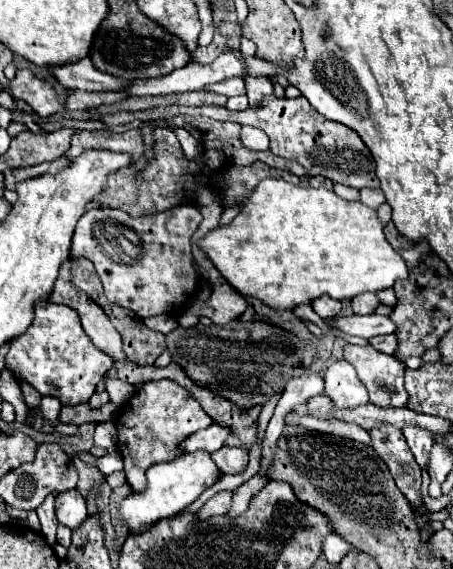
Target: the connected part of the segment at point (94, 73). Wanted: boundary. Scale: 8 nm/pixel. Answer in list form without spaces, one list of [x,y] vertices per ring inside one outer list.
[[[82,58],[74,64],[58,66],[50,74],[64,88],[70,88],[70,90],[86,90],[86,92],[112,90],[114,92],[122,86],[130,86],[130,82],[122,82],[120,78],[114,78],[112,74],[102,74],[100,70],[94,70],[94,64],[90,62],[90,58]]]

